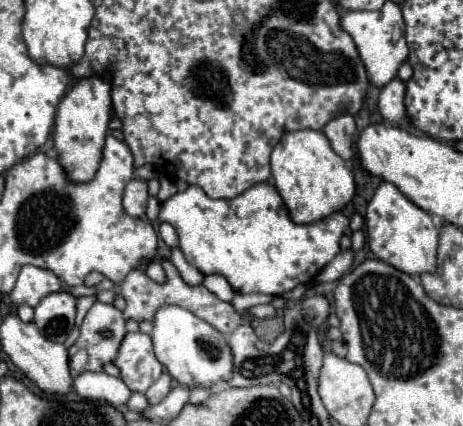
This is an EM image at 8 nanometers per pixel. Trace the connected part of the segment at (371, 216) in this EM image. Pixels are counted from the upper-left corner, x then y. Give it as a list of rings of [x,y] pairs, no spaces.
[[[382,182],[368,208],[366,208],[366,234],[368,246],[378,260],[408,272],[410,276],[420,276],[424,272],[436,270],[436,250],[438,250],[439,232],[432,222],[432,216],[410,202],[394,184]]]

